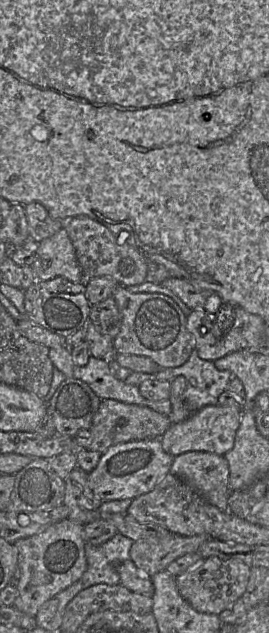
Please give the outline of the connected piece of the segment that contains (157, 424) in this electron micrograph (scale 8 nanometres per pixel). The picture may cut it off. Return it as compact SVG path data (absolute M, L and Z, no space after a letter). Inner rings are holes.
M103 399L93 416L90 428L74 437L75 442L82 448L104 453L113 445L134 440L160 437L172 425L167 415L156 412L148 407L127 404L113 399Z

